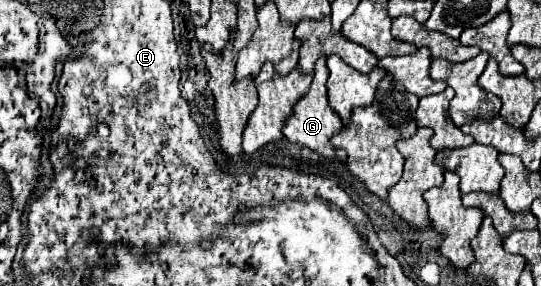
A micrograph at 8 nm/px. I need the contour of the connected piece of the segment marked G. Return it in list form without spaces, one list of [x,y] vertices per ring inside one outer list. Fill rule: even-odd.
[[[321,56],[321,58],[317,60],[317,64],[315,64],[315,74],[313,74],[313,84],[311,84],[311,88],[309,88],[309,94],[307,94],[301,102],[297,102],[293,116],[287,118],[287,122],[285,122],[285,126],[283,126],[283,136],[285,136],[291,144],[297,144],[297,146],[301,146],[301,148],[309,148],[309,150],[313,150],[313,152],[317,152],[317,154],[321,154],[321,156],[325,156],[325,158],[329,158],[329,160],[339,160],[329,140],[331,140],[335,134],[341,132],[343,124],[341,124],[341,120],[337,118],[337,114],[333,114],[333,112],[329,110],[327,90],[325,90],[327,76],[329,76],[329,72],[327,72],[327,66],[325,66],[325,56]]]

